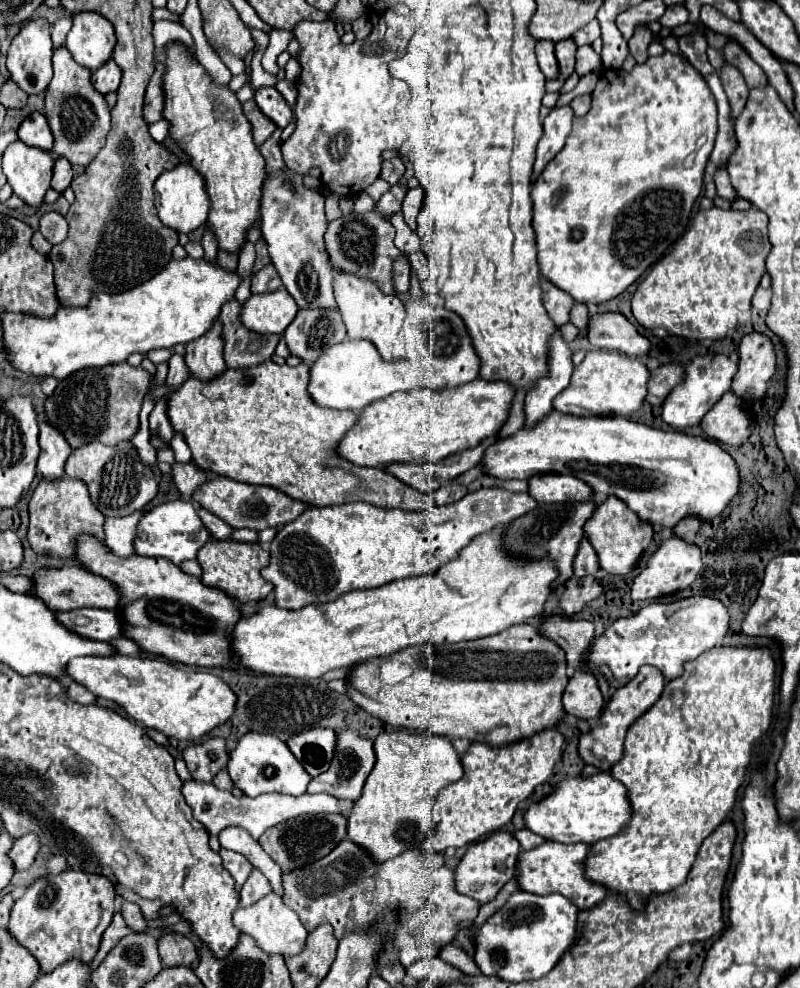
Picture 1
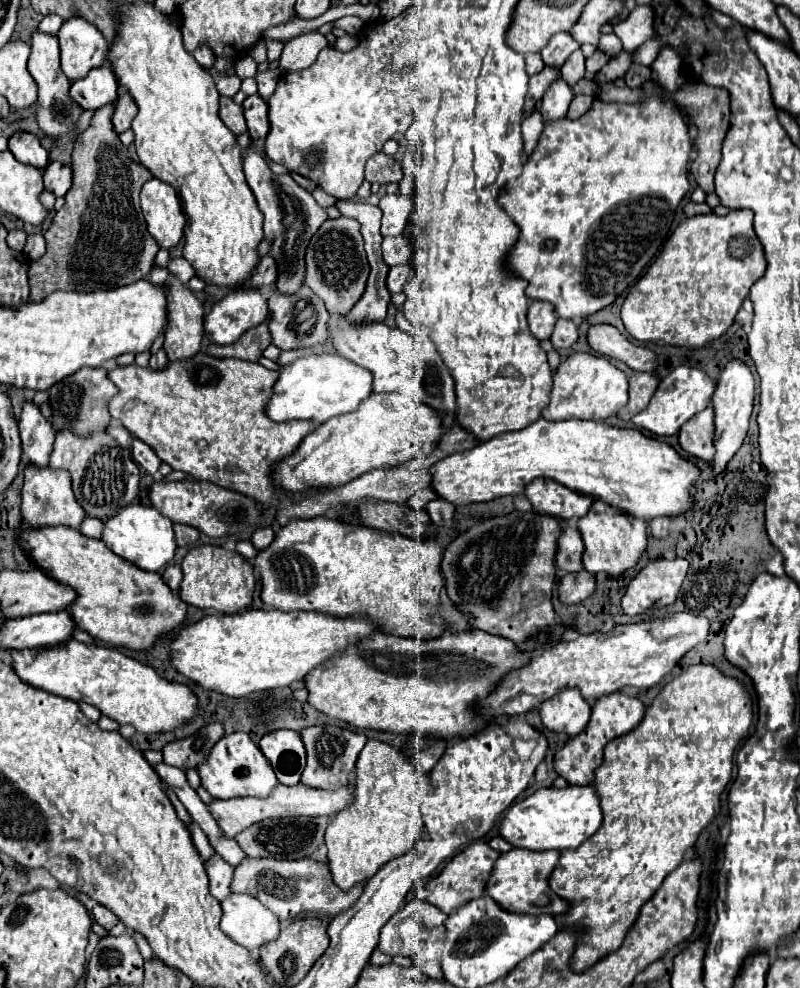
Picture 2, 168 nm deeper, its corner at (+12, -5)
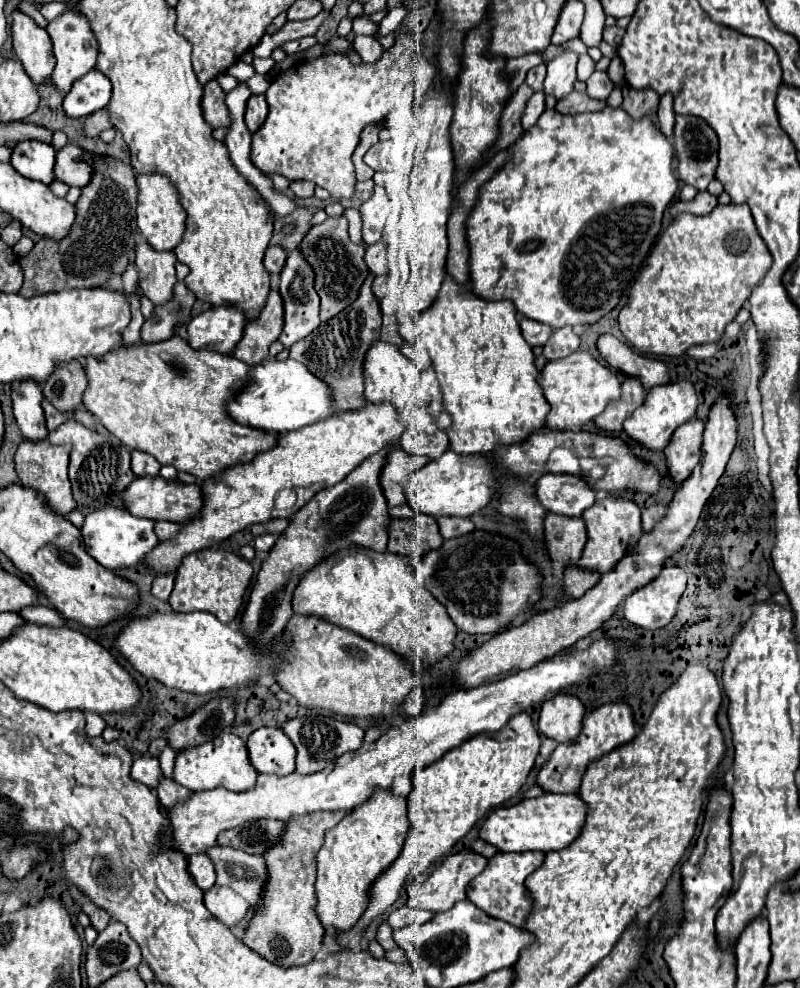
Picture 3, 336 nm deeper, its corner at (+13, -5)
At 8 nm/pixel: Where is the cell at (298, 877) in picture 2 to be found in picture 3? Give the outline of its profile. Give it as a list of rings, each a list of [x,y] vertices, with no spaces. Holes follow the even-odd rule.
[[[213,846],[205,852],[213,860],[219,886],[233,888],[251,906],[261,902],[261,888],[265,884],[265,862],[261,856],[251,856],[229,846]]]

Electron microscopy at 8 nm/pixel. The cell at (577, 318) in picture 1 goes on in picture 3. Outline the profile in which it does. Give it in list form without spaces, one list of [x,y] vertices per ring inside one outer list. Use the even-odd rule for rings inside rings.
[[[565,326],[565,328],[553,330],[551,338],[543,346],[543,356],[547,360],[559,360],[573,354],[577,348],[579,348],[579,336],[573,332],[571,326]]]

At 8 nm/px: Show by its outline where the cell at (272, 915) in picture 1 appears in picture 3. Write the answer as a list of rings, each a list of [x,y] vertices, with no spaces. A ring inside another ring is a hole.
[[[217,884],[209,888],[209,892],[203,892],[203,904],[217,920],[221,920],[229,928],[233,928],[249,908],[247,900],[241,900],[241,896],[237,896],[231,888]]]

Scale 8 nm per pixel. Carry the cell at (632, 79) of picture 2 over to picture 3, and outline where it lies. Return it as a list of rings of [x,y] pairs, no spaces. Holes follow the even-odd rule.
[[[631,86],[623,88],[623,104],[621,108],[633,118],[641,120],[645,116],[655,118],[659,108],[659,98],[653,90],[633,90]]]

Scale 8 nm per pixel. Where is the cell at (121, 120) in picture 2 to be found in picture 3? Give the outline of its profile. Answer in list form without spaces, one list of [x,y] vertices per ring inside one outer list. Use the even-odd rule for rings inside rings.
[[[99,110],[99,112],[95,112],[95,114],[91,114],[87,120],[85,120],[85,124],[83,124],[83,134],[85,136],[99,136],[103,130],[107,130],[107,128],[111,128],[113,124],[111,124],[111,120],[109,120],[109,112],[107,110]]]

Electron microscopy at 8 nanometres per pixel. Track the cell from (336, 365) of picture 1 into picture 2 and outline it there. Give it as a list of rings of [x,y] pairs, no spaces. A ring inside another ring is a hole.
[[[338,354],[304,356],[280,370],[280,378],[274,384],[274,396],[266,406],[266,412],[276,422],[314,420],[322,424],[332,416],[354,412],[354,408],[358,408],[358,404],[370,394],[372,376],[366,368]]]

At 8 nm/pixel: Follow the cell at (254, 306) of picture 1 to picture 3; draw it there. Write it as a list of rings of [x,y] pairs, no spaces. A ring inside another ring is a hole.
[[[233,306],[209,308],[187,324],[187,344],[193,350],[231,354],[243,336],[245,314]]]

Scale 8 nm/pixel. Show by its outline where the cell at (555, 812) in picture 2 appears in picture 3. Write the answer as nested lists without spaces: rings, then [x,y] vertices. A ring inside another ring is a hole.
[[[543,794],[539,798],[521,800],[513,806],[493,810],[479,830],[479,838],[493,844],[499,852],[551,852],[569,846],[585,824],[585,802],[577,794]]]

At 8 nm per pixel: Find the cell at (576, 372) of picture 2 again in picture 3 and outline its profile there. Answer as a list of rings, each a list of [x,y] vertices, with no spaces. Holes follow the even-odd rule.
[[[573,352],[567,358],[547,362],[539,372],[537,382],[541,384],[543,396],[551,406],[547,416],[549,430],[581,430],[597,414],[601,414],[609,402],[621,396],[621,382],[617,376],[607,366],[599,364],[589,352]]]

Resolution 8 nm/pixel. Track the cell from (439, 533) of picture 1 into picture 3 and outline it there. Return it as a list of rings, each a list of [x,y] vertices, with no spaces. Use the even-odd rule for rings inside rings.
[[[347,548],[325,562],[317,564],[303,576],[299,582],[295,594],[293,594],[293,612],[295,614],[313,614],[327,622],[333,622],[335,626],[347,628],[375,644],[387,646],[395,654],[399,654],[403,660],[415,664],[417,672],[423,672],[425,668],[435,666],[443,658],[447,658],[455,650],[455,636],[457,628],[453,620],[449,618],[443,604],[439,604],[437,598],[425,588],[425,578],[415,574],[415,568],[409,564],[409,558],[391,554],[391,552],[373,552],[363,548]]]

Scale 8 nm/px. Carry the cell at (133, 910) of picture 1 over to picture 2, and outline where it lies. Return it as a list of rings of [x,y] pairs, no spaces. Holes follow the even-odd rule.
[[[96,906],[94,910],[92,910],[92,914],[94,914],[94,920],[100,924],[100,926],[104,926],[106,930],[112,930],[116,924],[118,924],[118,916],[114,916],[108,908],[104,908],[104,906]]]

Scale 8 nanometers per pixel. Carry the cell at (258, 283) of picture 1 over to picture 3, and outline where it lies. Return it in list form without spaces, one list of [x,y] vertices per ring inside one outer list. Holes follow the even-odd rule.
[[[269,246],[265,252],[263,264],[271,274],[279,274],[285,266],[285,258],[287,258],[287,252],[281,250],[281,246]]]

